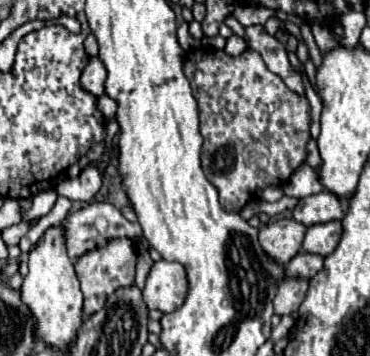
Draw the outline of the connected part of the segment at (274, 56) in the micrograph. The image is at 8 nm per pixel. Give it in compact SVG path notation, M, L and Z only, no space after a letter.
M249 25L249 27L245 27L245 41L247 41L247 45L249 45L253 51L257 51L257 53L263 57L265 65L267 65L273 73L277 73L277 75L281 75L281 77L285 79L285 83L287 83L295 93L305 95L301 77L299 77L299 73L291 67L291 63L289 63L289 59L287 59L285 45L283 45L279 39L275 39L273 35L269 35L263 25Z

